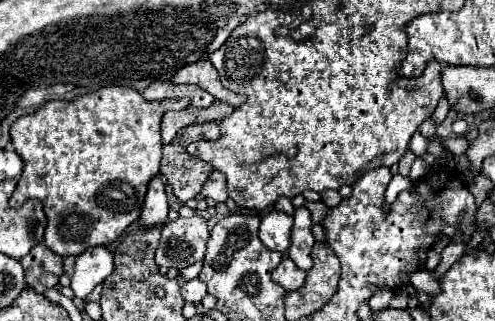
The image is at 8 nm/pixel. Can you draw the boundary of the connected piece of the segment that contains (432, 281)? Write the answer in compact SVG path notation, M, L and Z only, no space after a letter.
M417 270L409 275L409 282L417 290L422 290L428 295L435 296L441 291L440 279L437 279L431 271Z

